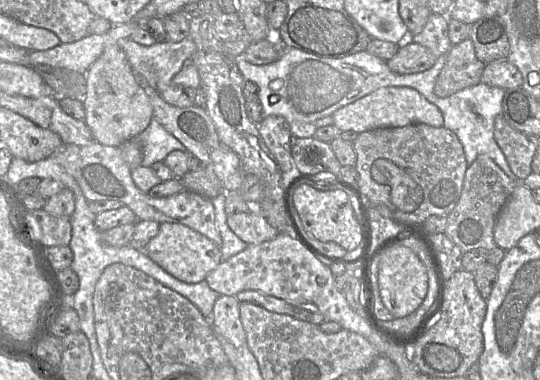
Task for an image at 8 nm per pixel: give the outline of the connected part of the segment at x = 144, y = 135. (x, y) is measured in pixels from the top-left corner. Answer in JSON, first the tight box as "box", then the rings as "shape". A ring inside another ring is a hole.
{"box":[137,118,192,167],"shape":[[[152,118],[147,128],[137,136],[143,145],[141,166],[150,167],[163,161],[173,150],[179,150],[192,155],[189,150],[171,133],[169,133],[155,118]]]}

